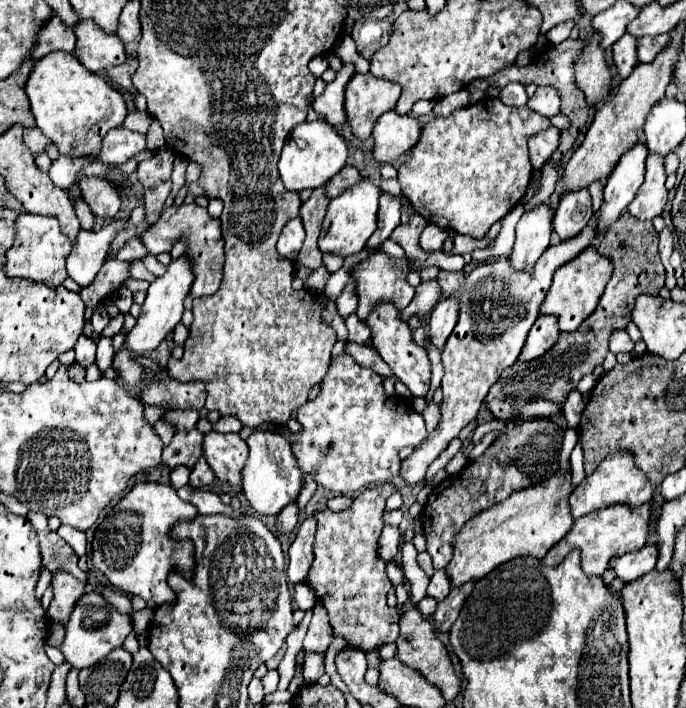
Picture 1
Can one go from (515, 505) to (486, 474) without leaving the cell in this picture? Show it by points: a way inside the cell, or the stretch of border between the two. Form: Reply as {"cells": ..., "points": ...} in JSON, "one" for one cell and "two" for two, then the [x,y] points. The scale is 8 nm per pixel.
{"cells":"two","points":[[473,518],[477,513],[490,509],[493,505],[497,505],[497,503],[502,503],[513,493],[547,481]]}

